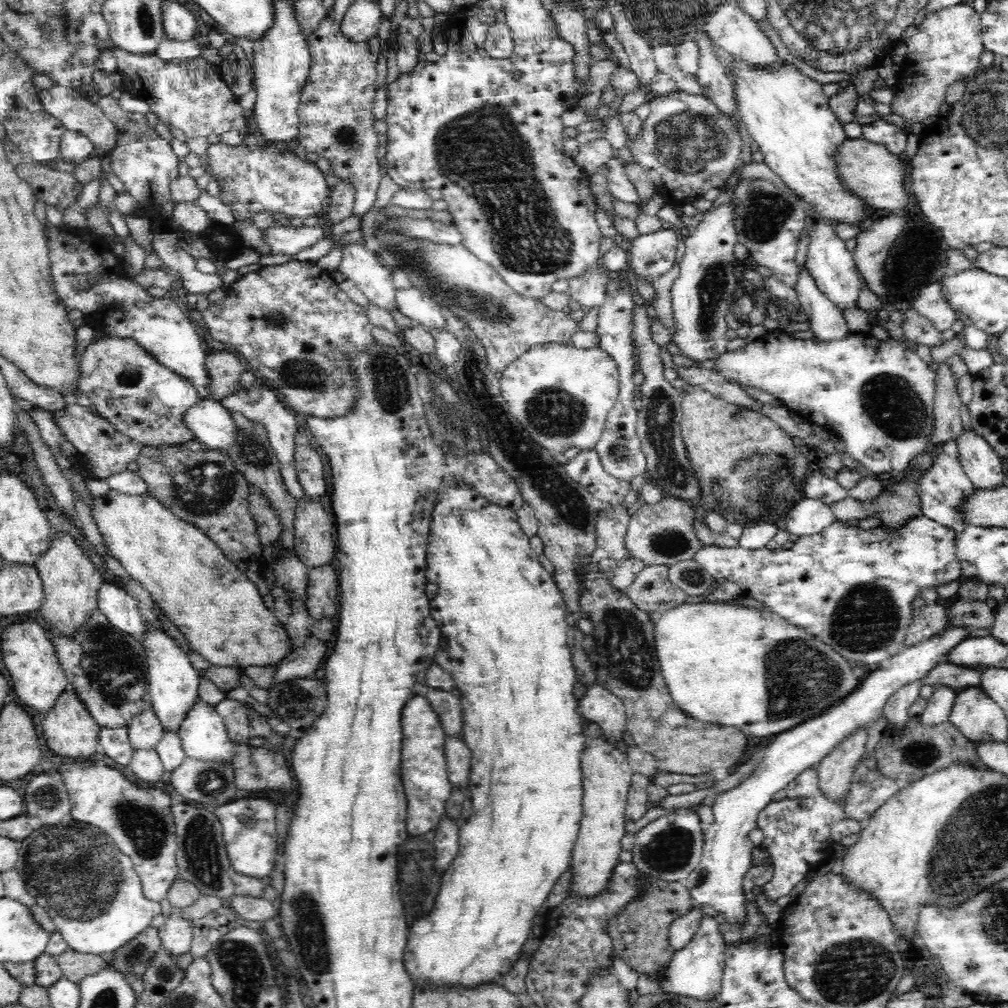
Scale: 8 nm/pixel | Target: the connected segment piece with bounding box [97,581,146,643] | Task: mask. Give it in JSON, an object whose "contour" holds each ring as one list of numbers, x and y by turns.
{"contour":[[100,584,98,588,98,606,112,626,126,634,132,634,142,643,146,635,146,623,139,611,136,599,120,585]]}

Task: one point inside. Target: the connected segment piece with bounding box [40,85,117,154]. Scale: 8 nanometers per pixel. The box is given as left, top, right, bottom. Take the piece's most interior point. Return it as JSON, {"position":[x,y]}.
{"position":[75,112]}

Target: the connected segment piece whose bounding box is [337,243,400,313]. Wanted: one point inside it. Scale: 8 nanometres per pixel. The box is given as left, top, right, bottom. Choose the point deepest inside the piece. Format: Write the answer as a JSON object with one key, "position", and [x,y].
{"position":[374,279]}

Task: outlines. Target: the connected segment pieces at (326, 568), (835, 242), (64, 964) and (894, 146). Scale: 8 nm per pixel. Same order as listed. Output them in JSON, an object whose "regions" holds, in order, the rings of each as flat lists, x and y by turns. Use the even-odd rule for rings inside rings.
{"regions":[[[332,563,308,568,307,599,308,614,314,620,332,618,338,612,339,580]],[[830,220,813,221,814,228,810,236,808,248,808,259,805,267,809,275,814,278,816,286,822,294,825,294,840,311,848,308,858,308,858,294,862,290,863,279,857,271,854,254,848,252,844,240,836,237,834,227,837,224,830,223]],[[71,947,64,950,62,954,58,954,55,959,61,966,63,976,77,985,80,984,82,978,96,974,96,972,100,972,110,965,98,954,78,952]],[[884,119,863,125,863,138,884,145,892,154,903,156,908,134]]]}

